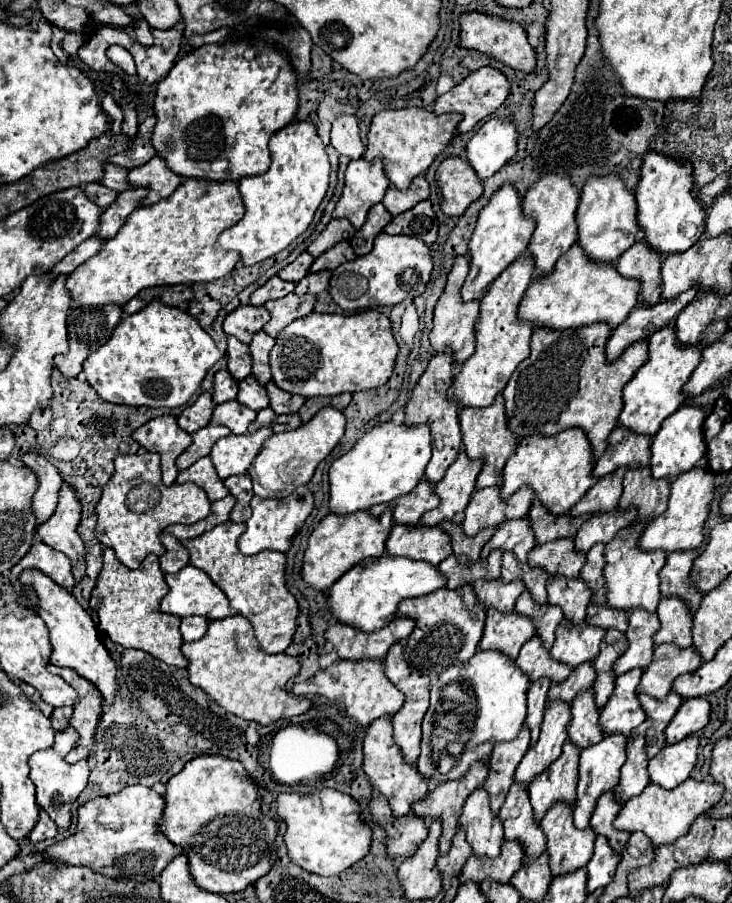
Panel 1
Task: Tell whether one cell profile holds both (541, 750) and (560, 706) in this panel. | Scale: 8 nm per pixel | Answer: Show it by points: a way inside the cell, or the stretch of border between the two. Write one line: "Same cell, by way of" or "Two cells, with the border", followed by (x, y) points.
Same cell, by way of (552, 725)

